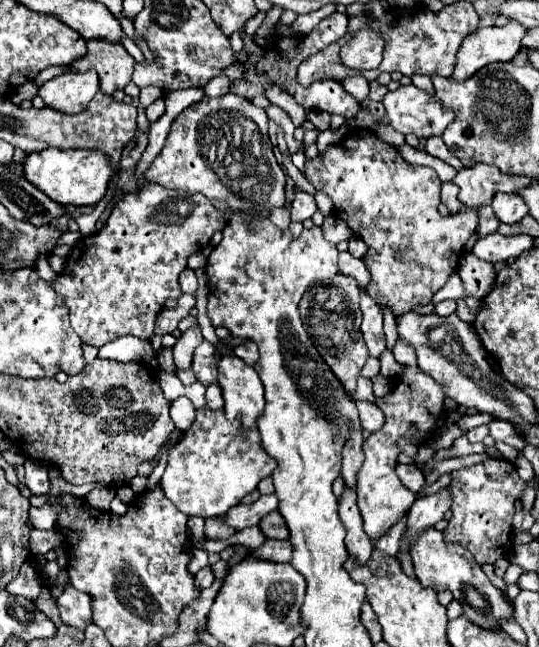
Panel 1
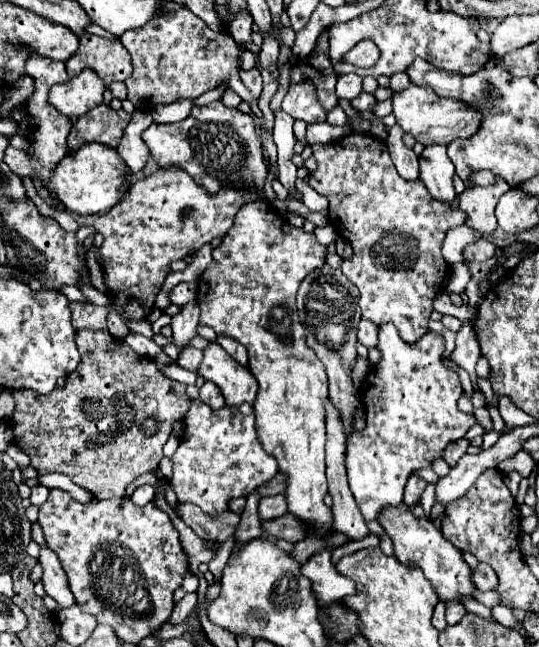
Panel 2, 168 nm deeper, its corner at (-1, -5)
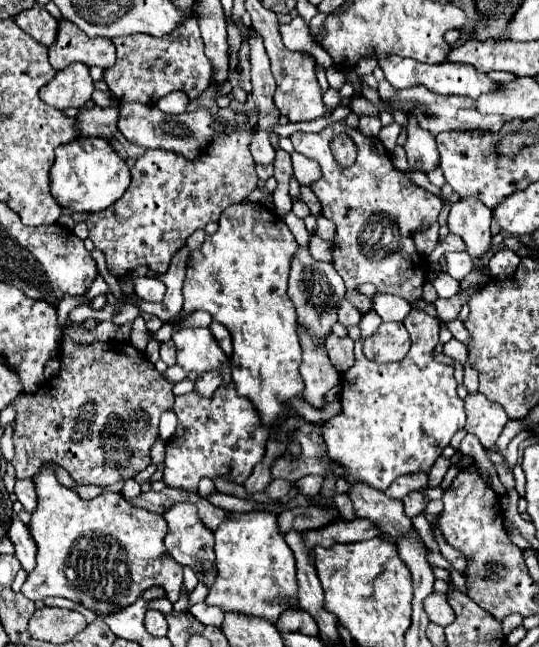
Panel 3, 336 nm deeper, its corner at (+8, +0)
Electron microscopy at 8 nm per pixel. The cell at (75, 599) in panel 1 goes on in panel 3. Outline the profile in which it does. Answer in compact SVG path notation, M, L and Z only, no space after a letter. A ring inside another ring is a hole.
M13 515L13 519L11 519L11 525L7 529L7 537L15 547L15 557L19 559L21 567L29 573L33 569L37 545L33 545L33 537L31 537L27 525L23 525L17 515Z

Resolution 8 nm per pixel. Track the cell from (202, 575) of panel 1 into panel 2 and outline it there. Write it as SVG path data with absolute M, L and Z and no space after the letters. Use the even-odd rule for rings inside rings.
M190 592L190 594L186 594L186 596L174 606L174 612L172 612L172 616L170 616L170 622L174 622L174 624L184 622L186 616L194 610L196 602L198 602L198 592Z

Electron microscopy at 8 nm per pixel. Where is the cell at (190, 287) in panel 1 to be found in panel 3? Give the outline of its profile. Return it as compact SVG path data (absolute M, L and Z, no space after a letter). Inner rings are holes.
M141 277L133 279L135 283L135 295L143 301L163 301L165 297L165 285L155 277Z

